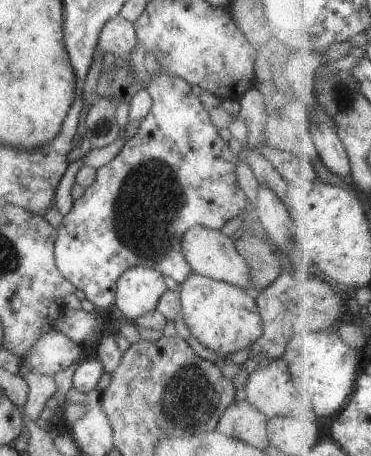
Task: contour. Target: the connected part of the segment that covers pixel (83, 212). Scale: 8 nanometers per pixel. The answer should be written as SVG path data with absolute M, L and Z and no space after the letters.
M160 72L151 81L145 83L147 93L152 99L152 104L148 114L141 120L137 131L128 140L123 142L119 153L115 154L111 161L96 169L95 181L91 182L89 187L84 189L83 195L79 199L72 201L69 213L66 213L56 229L57 237L54 241L54 260L62 276L71 282L79 291L83 291L87 300L93 303L98 313L107 309L114 304L116 292L116 281L118 277L127 269L134 268L136 265L142 265L144 268L151 268L158 271L161 275L171 277L179 285L184 282L184 279L193 272L187 260L184 258L180 241L182 235L196 225L212 230L219 230L227 221L231 219L240 219L240 214L247 207L248 198L237 184L235 178L235 167L239 163L237 156L229 150L227 142L218 134L218 129L213 126L209 120L209 113L201 104L201 101L191 93L190 85L180 77L170 76L169 74Z

